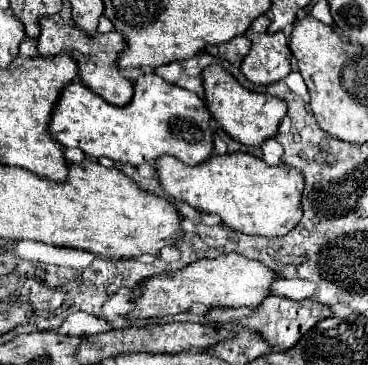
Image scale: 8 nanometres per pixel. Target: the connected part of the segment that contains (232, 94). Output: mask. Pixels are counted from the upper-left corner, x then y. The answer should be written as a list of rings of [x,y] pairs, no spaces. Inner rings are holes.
[[[210,66],[202,72],[204,90],[206,90],[206,106],[212,118],[238,142],[246,146],[262,146],[264,140],[274,138],[278,134],[280,120],[288,112],[288,104],[276,96],[252,92],[238,84],[238,80],[228,74],[222,66]]]

